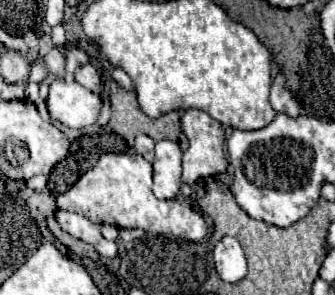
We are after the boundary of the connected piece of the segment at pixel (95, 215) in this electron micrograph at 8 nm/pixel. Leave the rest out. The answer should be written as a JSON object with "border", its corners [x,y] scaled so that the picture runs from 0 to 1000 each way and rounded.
{"border":[[[304,522],[281,569],[269,569],[239,610],[191,658],[167,664],[173,705],[257,732],[287,759],[334,759],[346,773],[424,773],[454,793],[507,793],[525,807],[555,807],[597,820],[615,800],[615,753],[597,719],[531,678],[466,678],[454,658],[457,566],[418,522]]]}

